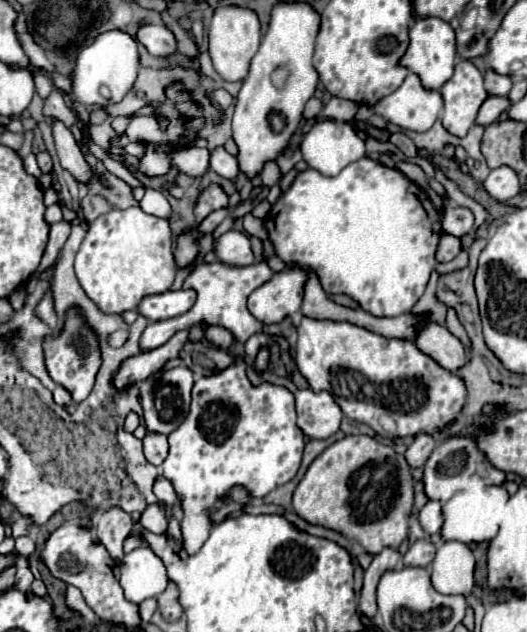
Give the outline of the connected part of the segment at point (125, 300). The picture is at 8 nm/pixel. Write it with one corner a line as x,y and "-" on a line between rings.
138,205
124,211
108,211
92,221
76,253
78,283
98,309
110,315
136,309
146,295
166,293
174,275
176,265
168,221
144,213

